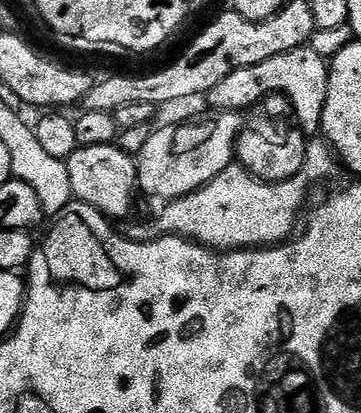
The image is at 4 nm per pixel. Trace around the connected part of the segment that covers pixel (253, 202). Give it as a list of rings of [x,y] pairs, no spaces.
[[[312,139],[307,142],[304,166],[296,175],[288,181],[276,184],[265,184],[248,173],[239,163],[233,163],[222,175],[218,175],[210,183],[206,183],[198,191],[190,195],[180,197],[177,201],[167,202],[157,219],[156,225],[159,232],[164,235],[182,237],[195,241],[197,245],[203,245],[213,251],[231,251],[234,249],[254,249],[279,245],[293,236],[292,228],[300,217],[300,208],[308,201],[308,192],[312,185],[324,181],[335,169],[338,169],[338,161],[327,141]]]

